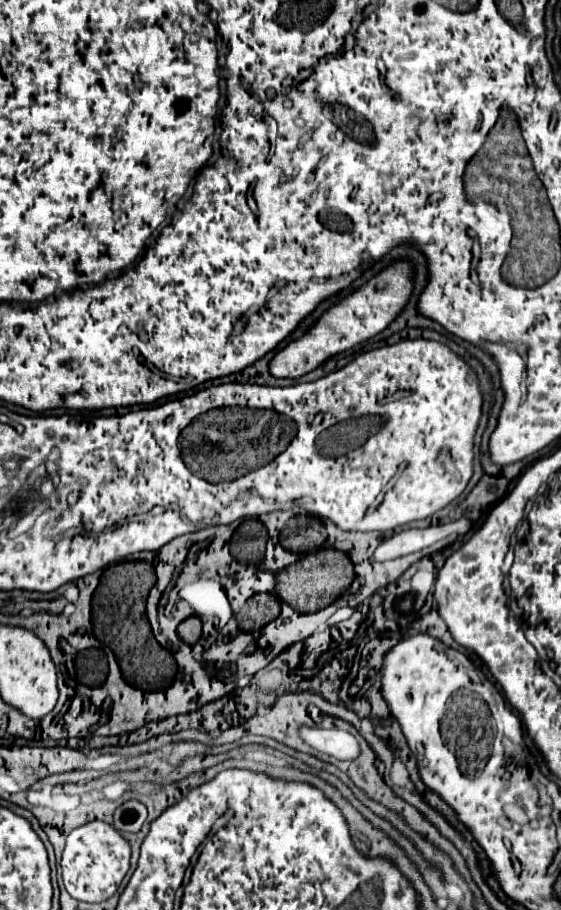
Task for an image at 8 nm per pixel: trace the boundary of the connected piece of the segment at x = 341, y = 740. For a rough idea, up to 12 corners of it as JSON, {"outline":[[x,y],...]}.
{"outline":[[300,726],[306,744],[338,760],[358,758],[349,732]]}

